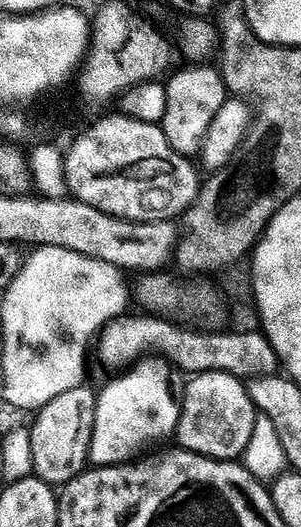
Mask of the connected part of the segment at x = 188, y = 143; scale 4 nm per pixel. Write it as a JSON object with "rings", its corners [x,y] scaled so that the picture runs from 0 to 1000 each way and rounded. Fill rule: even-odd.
{"rings":[[[684,121],[641,123],[618,129],[631,133],[598,135],[568,156],[548,157],[558,197],[545,205],[532,237],[545,258],[558,258],[558,273],[571,273],[588,292],[628,302],[668,294],[691,243],[704,243],[704,228],[718,228],[731,205],[744,205],[757,192],[757,173],[734,139],[691,127]]]}

